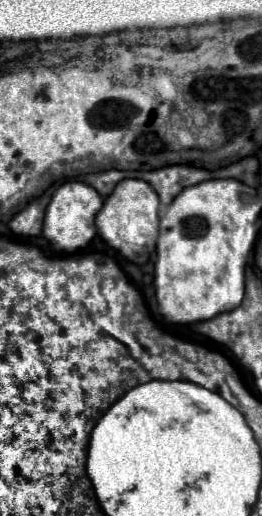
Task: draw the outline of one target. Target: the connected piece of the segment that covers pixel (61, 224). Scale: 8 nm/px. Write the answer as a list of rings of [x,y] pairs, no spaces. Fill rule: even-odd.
[[[79,181],[63,183],[55,191],[55,195],[53,195],[53,199],[51,199],[49,207],[47,207],[43,235],[59,251],[75,251],[75,249],[85,247],[97,233],[95,215],[101,209],[101,205],[103,205],[103,199],[93,187],[89,187],[85,183],[79,183]]]

